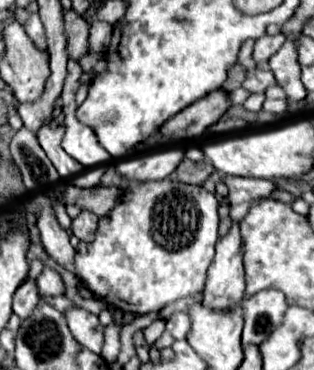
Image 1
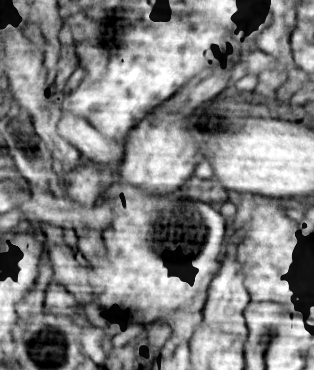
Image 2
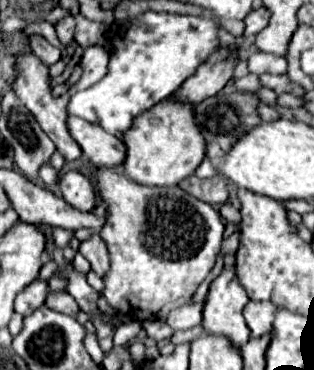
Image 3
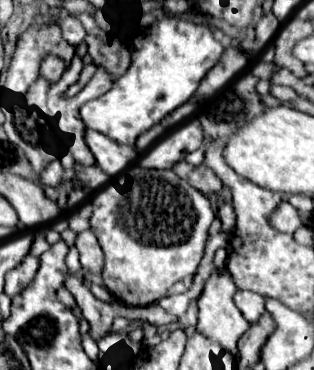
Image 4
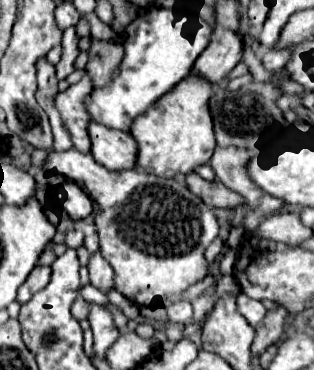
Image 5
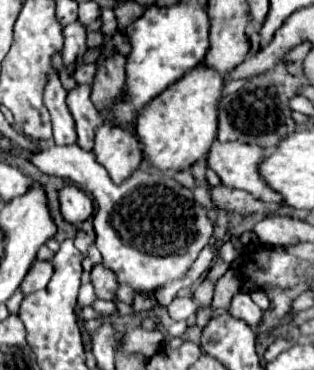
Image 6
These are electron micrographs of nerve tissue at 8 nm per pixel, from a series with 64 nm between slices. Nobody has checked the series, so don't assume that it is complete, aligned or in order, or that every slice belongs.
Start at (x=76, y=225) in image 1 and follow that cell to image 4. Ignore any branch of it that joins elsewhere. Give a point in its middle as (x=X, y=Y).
(x=90, y=250)

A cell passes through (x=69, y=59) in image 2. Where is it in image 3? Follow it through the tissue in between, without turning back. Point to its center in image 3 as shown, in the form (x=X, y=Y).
(x=65, y=28)

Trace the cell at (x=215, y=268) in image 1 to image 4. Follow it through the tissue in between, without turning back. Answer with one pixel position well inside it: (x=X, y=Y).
(x=220, y=320)

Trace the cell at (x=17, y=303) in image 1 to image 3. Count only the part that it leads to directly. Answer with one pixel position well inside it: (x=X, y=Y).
(x=31, y=299)

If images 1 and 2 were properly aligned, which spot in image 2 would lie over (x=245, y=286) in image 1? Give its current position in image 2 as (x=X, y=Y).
(x=250, y=298)

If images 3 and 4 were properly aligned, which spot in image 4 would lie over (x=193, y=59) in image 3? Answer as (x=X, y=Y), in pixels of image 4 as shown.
(x=202, y=72)

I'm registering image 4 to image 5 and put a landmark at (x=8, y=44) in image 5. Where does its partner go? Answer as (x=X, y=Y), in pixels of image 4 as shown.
(x=12, y=50)

